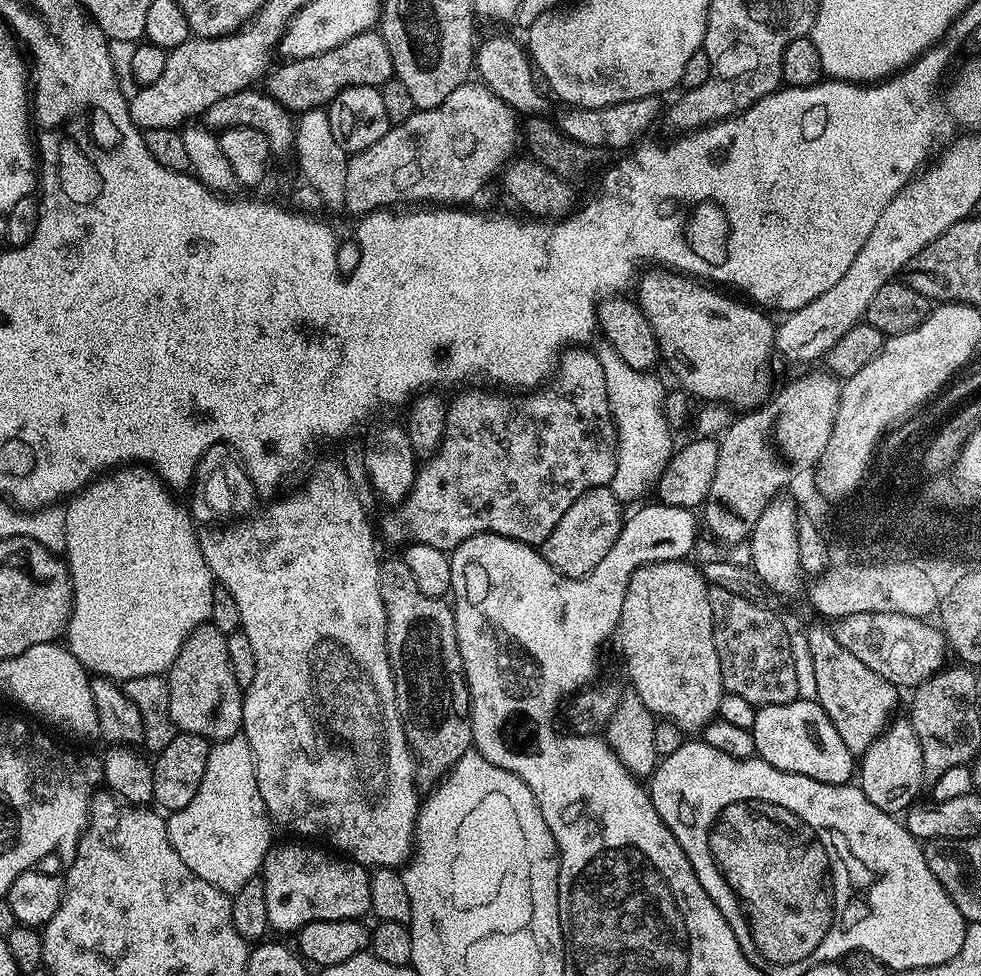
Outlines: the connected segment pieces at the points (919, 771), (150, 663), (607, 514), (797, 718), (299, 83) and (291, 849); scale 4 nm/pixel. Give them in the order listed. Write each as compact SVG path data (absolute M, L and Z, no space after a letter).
M907 719L889 723L858 760L858 786L878 806L878 810L889 814L903 813L912 804L917 803L920 787L926 784L922 746L918 734Z
M126 466L121 470L113 471L103 478L94 480L83 491L76 493L67 501L64 513L66 514L66 563L68 577L72 580L72 613L68 619L66 629L66 647L69 652L82 662L82 666L89 673L106 680L123 682L130 678L143 676L159 676L167 673L172 667L174 658L178 658L178 650L186 642L188 635L203 624L209 623L212 618L212 589L214 577L206 558L200 549L200 537L197 525L193 523L191 515L184 512L172 501L169 489L155 472L144 466Z
M611 487L591 488L562 514L562 522L554 526L554 530L543 542L542 555L550 566L554 566L563 576L569 576L575 580L580 580L588 576L610 554L614 542L618 538L620 528L626 519L625 513L620 513L622 501L612 492Z
M796 699L789 704L775 704L756 709L754 726L750 729L756 747L756 756L778 770L786 770L794 774L802 774L827 784L846 784L854 776L854 754L846 750L846 742L838 738L838 730L824 713L824 707L816 700Z
M373 30L355 35L340 43L333 50L310 58L288 60L280 68L275 68L267 77L266 90L285 109L301 114L308 109L325 107L333 97L344 88L349 87L383 87L385 82L393 79L393 60L390 58L389 47L379 31Z
M311 843L280 844L268 849L268 857L264 859L262 875L266 886L266 910L269 925L276 931L299 931L301 926L318 920L355 920L361 919L371 911L370 902L370 872L363 864L333 854L323 847L311 848Z

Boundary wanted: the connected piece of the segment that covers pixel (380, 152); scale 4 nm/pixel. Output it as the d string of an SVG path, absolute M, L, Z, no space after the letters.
M469 82L458 86L458 90L454 90L454 94L450 94L450 98L446 98L446 102L442 102L436 108L418 110L413 116L406 118L406 122L391 125L388 132L382 134L382 138L378 138L378 142L374 142L374 146L355 153L355 155L349 159L345 190L347 211L367 214L369 212L387 209L389 206L412 206L417 202L468 202L464 200L474 199L475 196L483 190L484 183L486 183L495 172L497 175L497 173L503 169L504 165L513 159L514 152L512 152L512 147L515 146L516 140L518 144L518 116L517 113L512 111L509 104L502 102L502 98L494 95L492 90L487 88L483 82Z

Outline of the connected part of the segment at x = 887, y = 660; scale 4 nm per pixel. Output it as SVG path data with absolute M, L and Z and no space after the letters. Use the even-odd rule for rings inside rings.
M871 612L844 616L832 629L835 640L874 673L897 688L916 688L940 671L946 662L944 654L948 652L943 631L937 625L934 627L928 623L923 617Z

